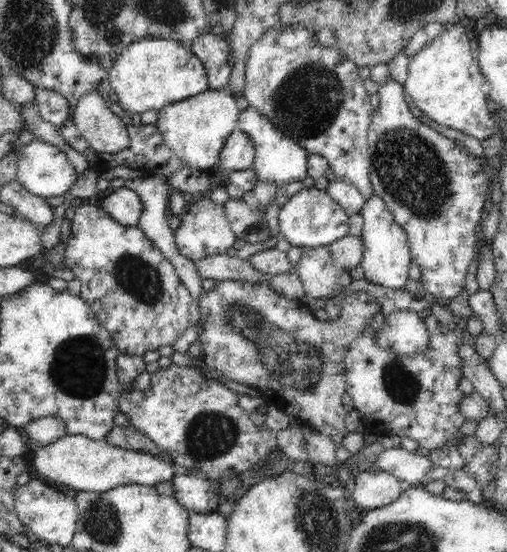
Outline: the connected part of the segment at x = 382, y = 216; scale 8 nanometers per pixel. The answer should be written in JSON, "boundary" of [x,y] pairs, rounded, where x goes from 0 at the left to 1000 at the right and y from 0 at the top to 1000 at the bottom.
{"boundary":[[[740,350],[720,366],[712,388],[718,400],[712,422],[718,458],[710,478],[718,487],[720,504],[767,525],[799,524],[797,516],[805,513],[807,504],[805,487],[815,475],[801,417],[781,404],[763,370]]]}

